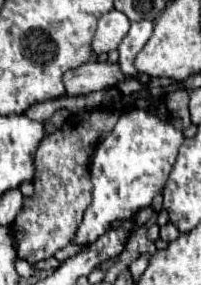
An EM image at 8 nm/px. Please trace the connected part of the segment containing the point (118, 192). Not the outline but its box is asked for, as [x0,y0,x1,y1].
[75,110,183,246]

